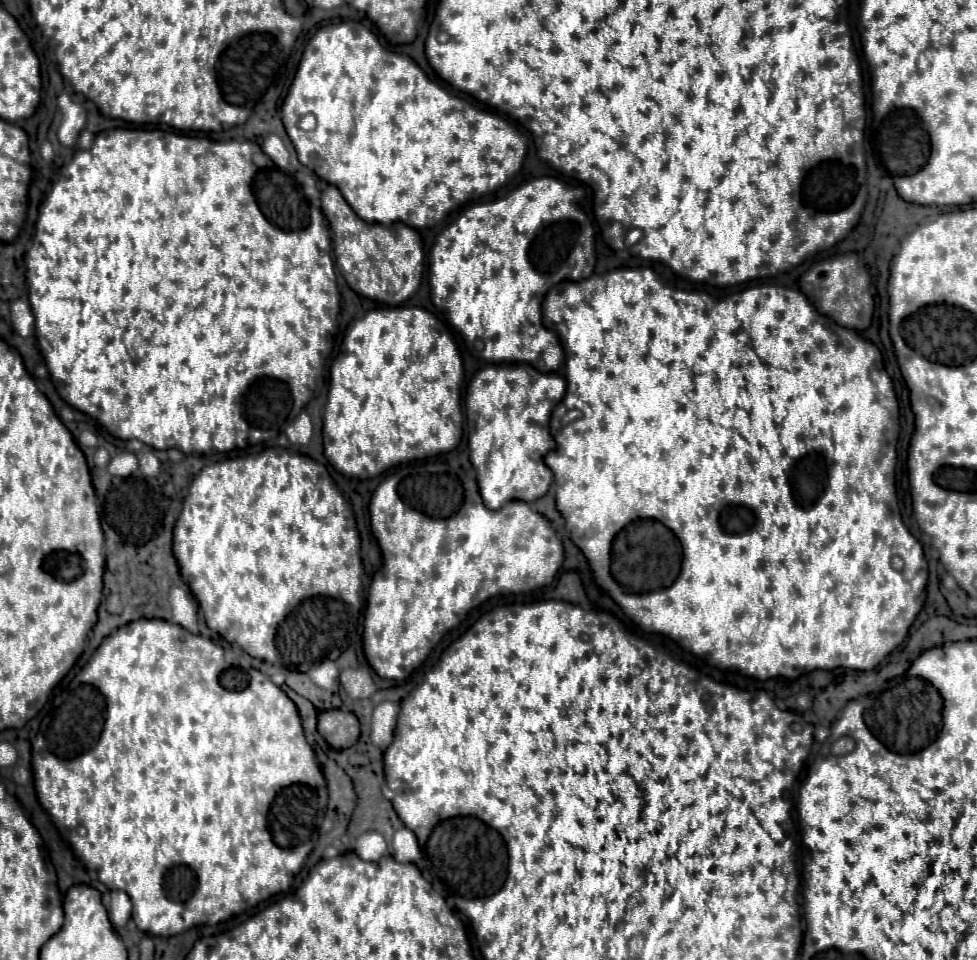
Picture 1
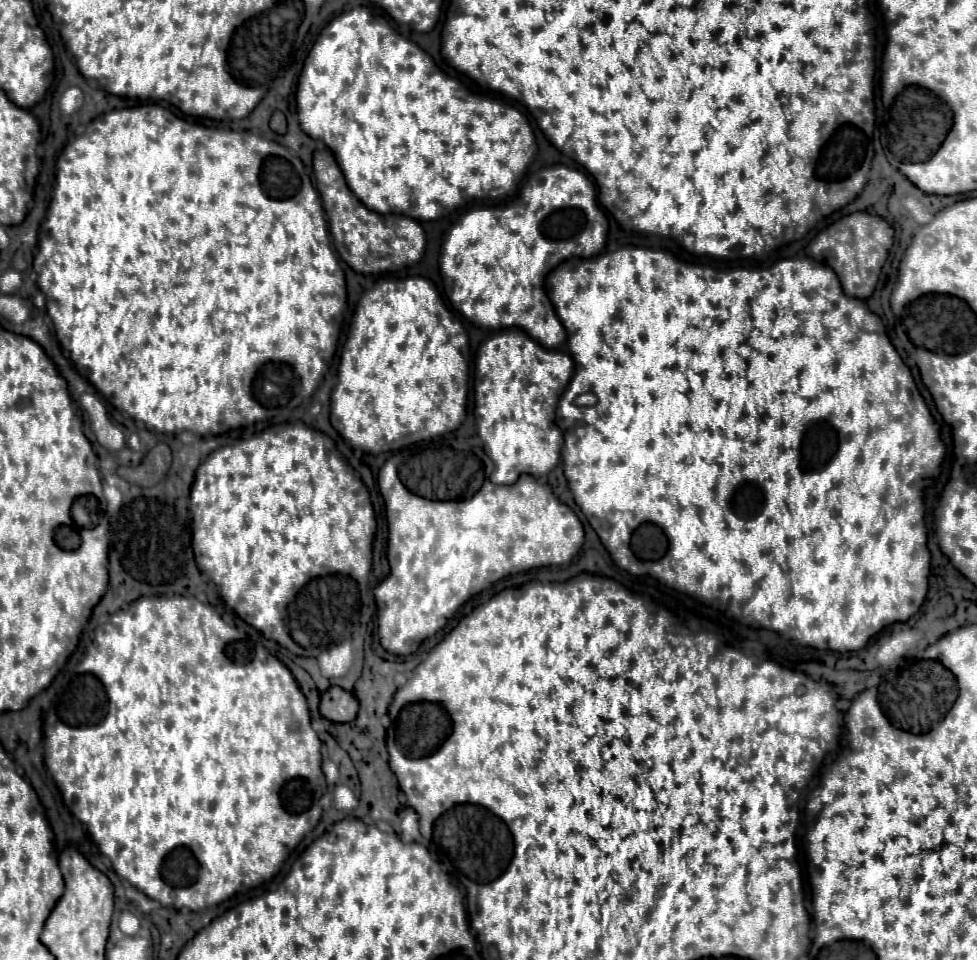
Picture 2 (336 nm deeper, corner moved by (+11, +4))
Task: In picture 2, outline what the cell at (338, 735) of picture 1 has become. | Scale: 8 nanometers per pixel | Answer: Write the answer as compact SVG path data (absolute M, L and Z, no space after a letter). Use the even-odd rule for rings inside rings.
M331 686L327 692L321 694L319 702L319 712L323 718L331 722L353 722L359 710L359 702L351 692L345 692L339 686Z

